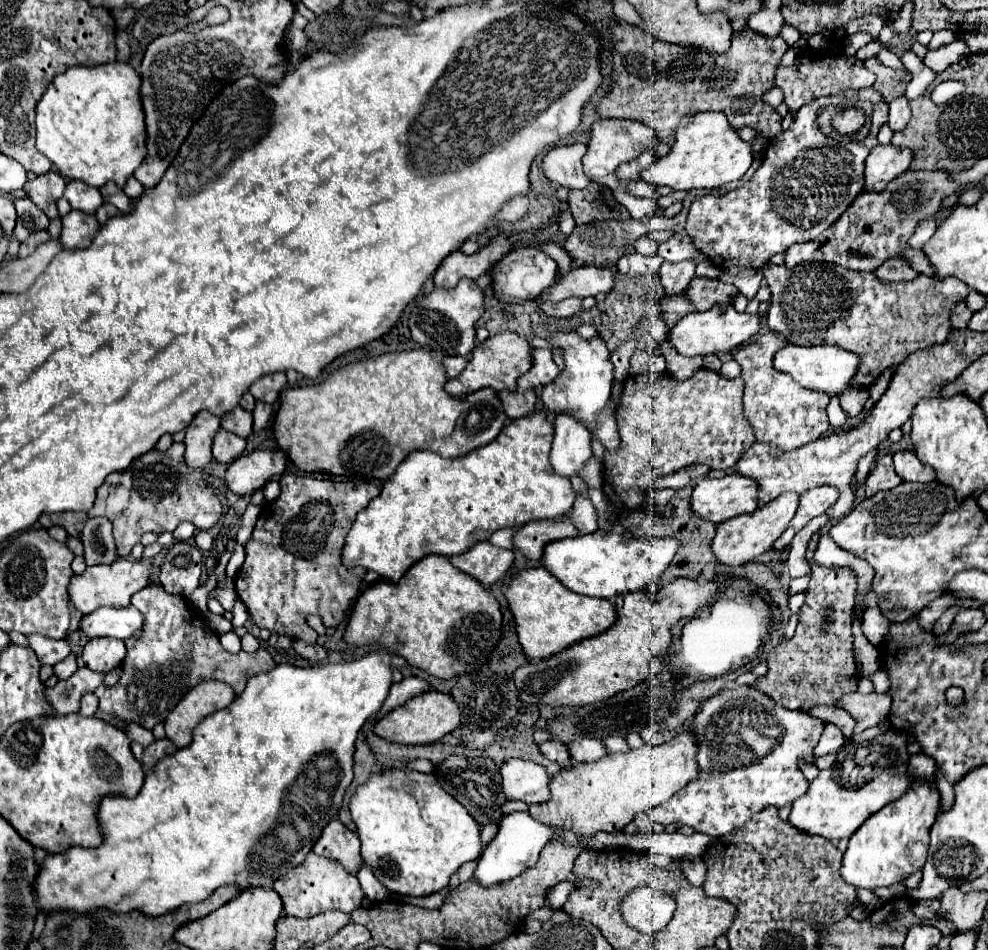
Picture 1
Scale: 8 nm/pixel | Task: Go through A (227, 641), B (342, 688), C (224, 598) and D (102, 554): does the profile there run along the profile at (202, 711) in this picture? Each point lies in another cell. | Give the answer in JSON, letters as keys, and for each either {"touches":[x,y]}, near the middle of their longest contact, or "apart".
{"A":"apart","B":{"touches":[203,719]},"C":"apart","D":"apart"}

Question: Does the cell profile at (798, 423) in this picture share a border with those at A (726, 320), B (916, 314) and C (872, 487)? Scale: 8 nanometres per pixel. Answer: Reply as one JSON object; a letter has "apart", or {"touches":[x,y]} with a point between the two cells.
{"A":{"touches":[745,342]},"B":{"touches":[781,335]},"C":"apart"}

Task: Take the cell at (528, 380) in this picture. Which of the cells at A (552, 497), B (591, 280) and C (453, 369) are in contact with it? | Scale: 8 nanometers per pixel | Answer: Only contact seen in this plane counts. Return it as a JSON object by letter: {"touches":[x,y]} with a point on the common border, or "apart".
{"A":"apart","B":"apart","C":"apart"}

